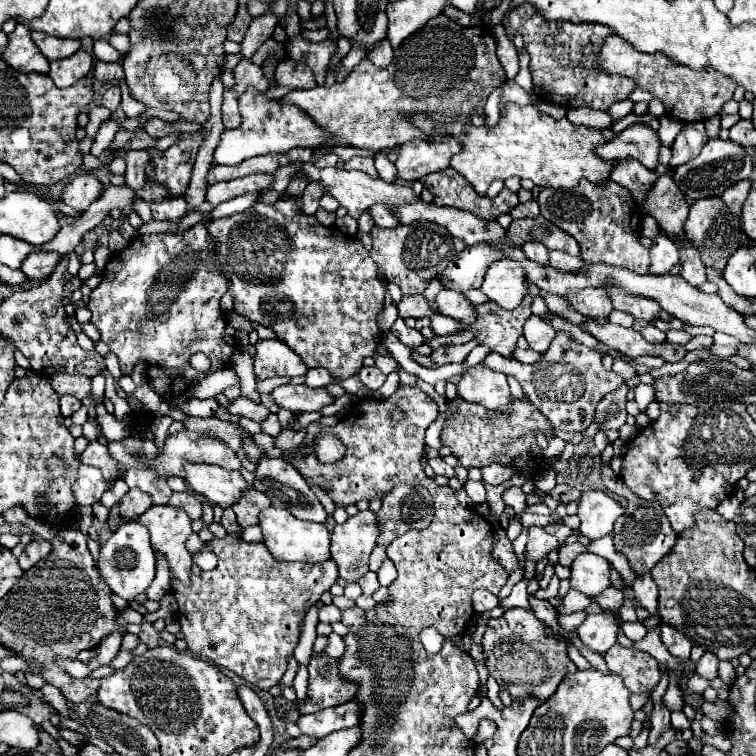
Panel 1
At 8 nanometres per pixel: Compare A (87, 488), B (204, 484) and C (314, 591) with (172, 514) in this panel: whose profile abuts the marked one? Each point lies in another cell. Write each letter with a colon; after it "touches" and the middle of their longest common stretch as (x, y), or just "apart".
A: apart
B: apart
C: touches (182, 582)

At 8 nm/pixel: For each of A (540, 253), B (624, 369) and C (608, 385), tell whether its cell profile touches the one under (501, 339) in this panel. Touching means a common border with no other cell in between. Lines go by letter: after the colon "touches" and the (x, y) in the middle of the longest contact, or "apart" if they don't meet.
A: apart
B: apart
C: touches (500, 354)

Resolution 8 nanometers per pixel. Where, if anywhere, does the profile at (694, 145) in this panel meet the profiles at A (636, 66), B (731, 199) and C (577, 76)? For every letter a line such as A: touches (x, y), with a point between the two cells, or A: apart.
A: touches (693, 121)
B: apart
C: apart

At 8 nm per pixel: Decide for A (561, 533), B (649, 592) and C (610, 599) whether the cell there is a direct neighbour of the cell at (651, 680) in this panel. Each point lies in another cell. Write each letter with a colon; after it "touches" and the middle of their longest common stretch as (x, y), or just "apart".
A: apart
B: apart
C: apart

